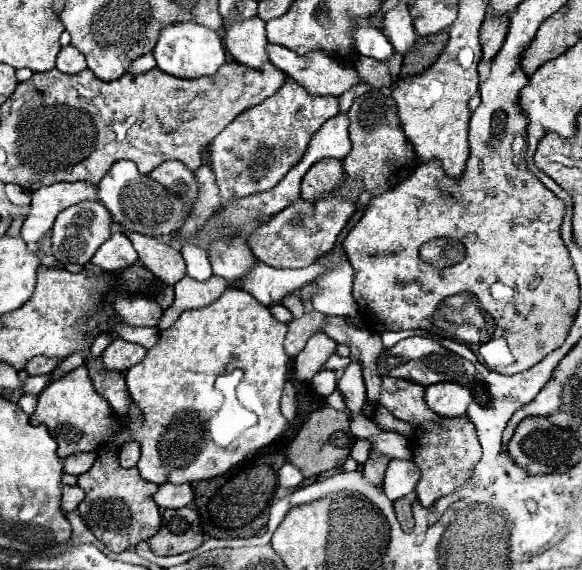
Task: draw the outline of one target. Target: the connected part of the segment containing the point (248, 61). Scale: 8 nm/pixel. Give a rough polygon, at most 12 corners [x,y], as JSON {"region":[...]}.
{"region":[[260,18],[228,26],[224,44],[238,64],[270,62]]}

